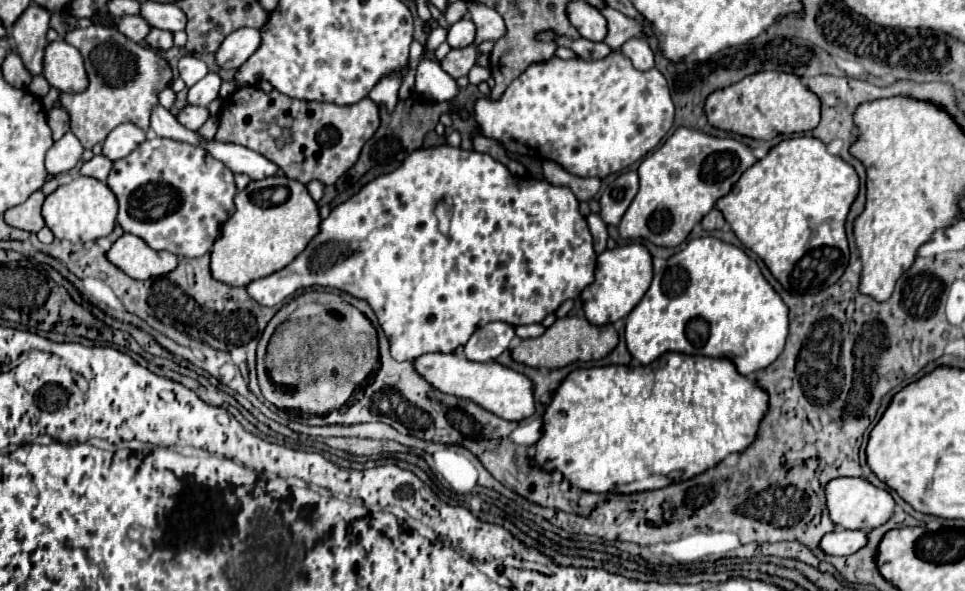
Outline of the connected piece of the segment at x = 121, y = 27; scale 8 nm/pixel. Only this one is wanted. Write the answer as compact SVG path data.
M136 15L136 17L122 17L122 19L116 21L116 27L118 27L118 31L126 33L126 37L130 37L132 41L144 41L144 37L152 29L150 23L144 17L140 17L140 15Z

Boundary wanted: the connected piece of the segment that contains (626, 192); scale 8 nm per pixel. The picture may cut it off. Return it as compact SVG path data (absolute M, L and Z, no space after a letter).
M626 171L618 175L602 193L600 197L600 217L608 225L618 225L622 215L626 213L628 205L638 193L638 175L636 171Z

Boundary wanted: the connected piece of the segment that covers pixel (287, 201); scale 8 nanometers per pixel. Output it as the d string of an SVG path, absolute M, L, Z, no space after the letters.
M288 177L252 181L236 195L236 213L222 225L222 237L212 247L212 273L226 285L248 285L292 263L320 231L320 213L306 185Z

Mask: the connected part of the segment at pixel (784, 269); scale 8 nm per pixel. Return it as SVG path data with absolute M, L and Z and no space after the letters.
M794 137L770 149L764 159L746 169L734 189L724 195L716 207L724 213L742 245L752 249L766 263L786 291L792 295L818 293L834 285L848 265L850 251L846 239L846 217L858 197L858 189L860 179L852 165L838 155L830 155L826 145L816 137Z

